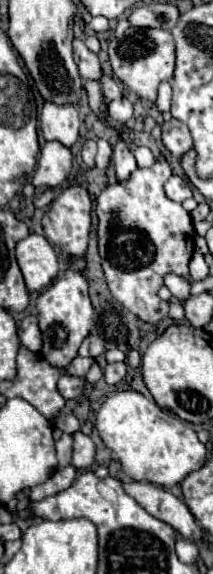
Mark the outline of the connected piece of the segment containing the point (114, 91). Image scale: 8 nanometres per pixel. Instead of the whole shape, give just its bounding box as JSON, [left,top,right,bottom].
[101,76,121,100]

